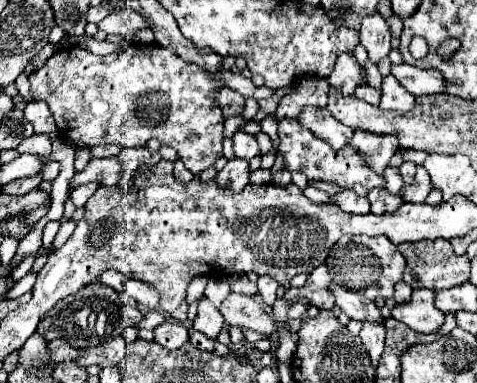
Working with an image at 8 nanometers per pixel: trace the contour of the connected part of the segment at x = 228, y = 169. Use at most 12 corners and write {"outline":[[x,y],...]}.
{"outline":[[228,162],[218,174],[220,190],[240,192],[248,184],[248,162]]}

